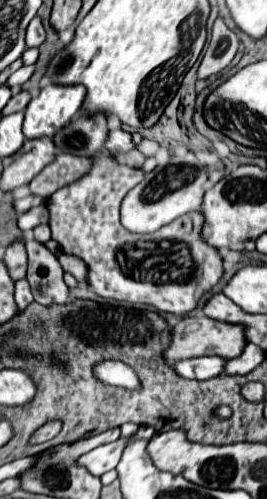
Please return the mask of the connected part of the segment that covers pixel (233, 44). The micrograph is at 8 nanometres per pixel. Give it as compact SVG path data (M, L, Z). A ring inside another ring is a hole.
M222 18L214 22L214 28L208 36L208 46L204 46L204 58L200 62L198 78L210 78L216 74L222 74L226 68L230 68L236 52L240 48L240 38L234 34Z

